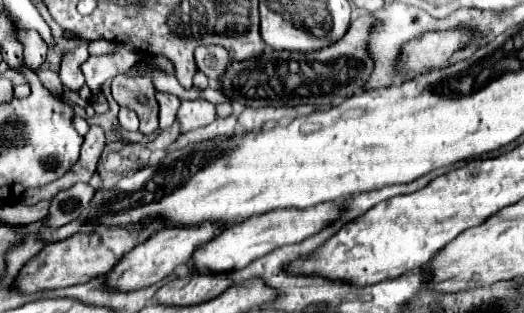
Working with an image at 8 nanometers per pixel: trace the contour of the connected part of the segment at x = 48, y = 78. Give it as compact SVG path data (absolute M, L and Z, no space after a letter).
M41 71L39 79L49 89L49 93L53 93L53 97L61 97L63 99L63 83L61 83L61 79L59 79L57 73L53 73L53 71Z

